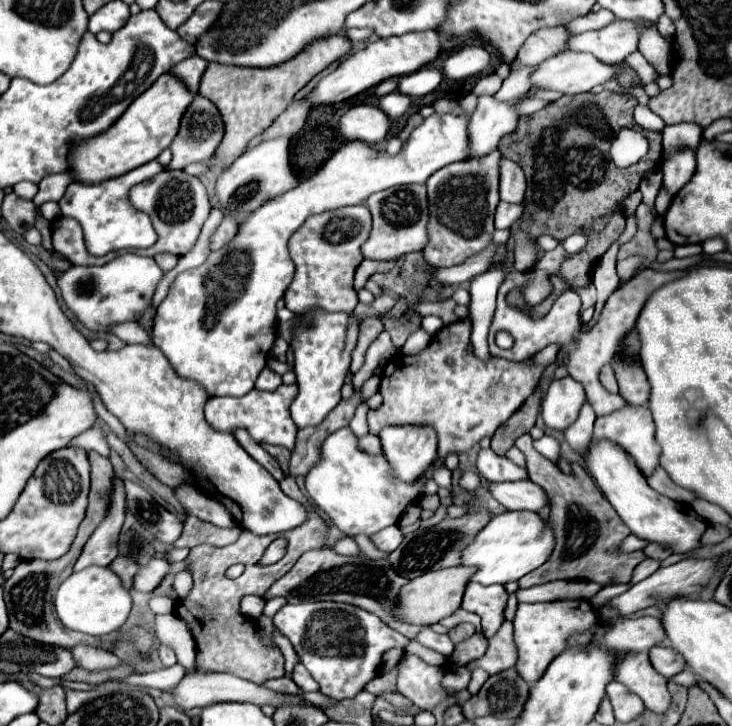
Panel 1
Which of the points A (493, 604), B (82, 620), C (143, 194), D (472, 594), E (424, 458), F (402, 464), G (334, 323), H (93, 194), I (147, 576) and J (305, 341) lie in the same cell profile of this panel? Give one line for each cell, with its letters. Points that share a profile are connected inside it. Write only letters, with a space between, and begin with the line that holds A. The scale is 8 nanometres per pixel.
A D
B
C
E F
G J
H
I

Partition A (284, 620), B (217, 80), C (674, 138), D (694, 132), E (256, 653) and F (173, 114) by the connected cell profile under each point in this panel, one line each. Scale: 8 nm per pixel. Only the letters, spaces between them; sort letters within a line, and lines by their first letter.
A
B
C D
E
F

